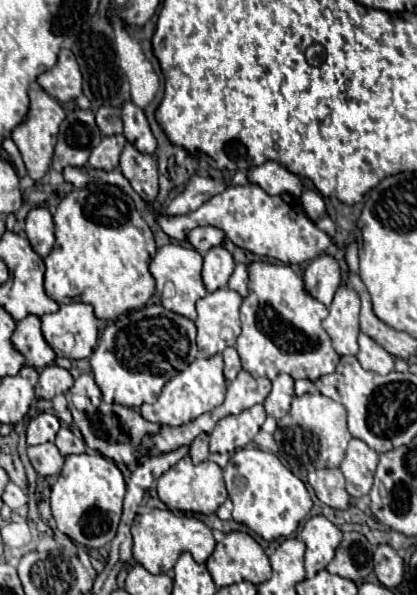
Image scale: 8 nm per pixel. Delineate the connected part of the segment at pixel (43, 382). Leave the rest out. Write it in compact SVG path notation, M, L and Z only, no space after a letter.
M49 365L41 371L35 391L43 399L53 399L59 393L67 393L71 387L73 387L71 373L59 365Z

